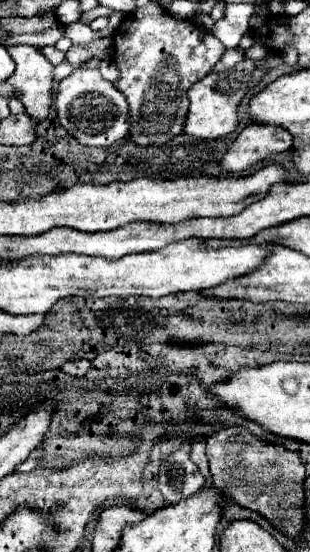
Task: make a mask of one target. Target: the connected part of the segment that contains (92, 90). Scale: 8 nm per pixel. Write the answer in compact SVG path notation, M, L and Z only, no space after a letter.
M74 70L58 84L56 92L58 122L86 146L110 146L128 134L128 104L110 82L106 82L98 70Z

